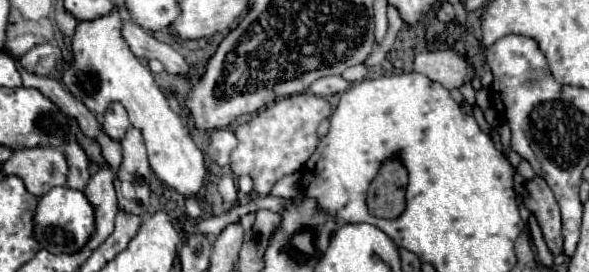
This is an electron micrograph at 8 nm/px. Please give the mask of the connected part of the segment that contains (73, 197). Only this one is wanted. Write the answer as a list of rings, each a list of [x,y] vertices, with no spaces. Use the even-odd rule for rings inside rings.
[[[57,186],[39,198],[35,214],[35,238],[41,248],[53,254],[79,252],[87,246],[87,240],[91,240],[91,232],[95,232],[95,212],[83,192],[75,192],[67,186]]]

